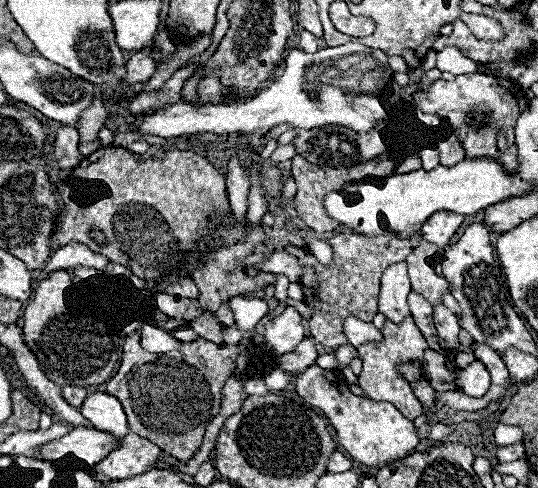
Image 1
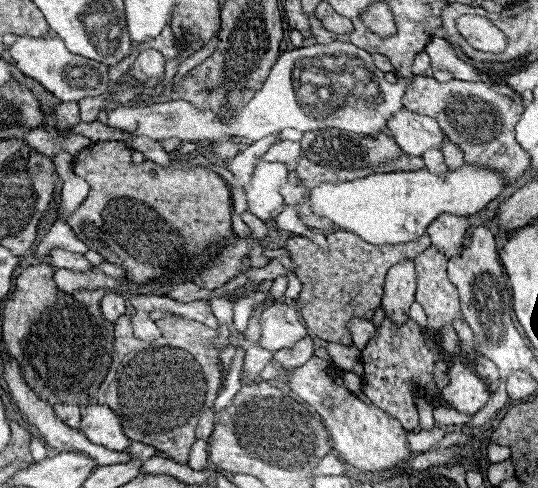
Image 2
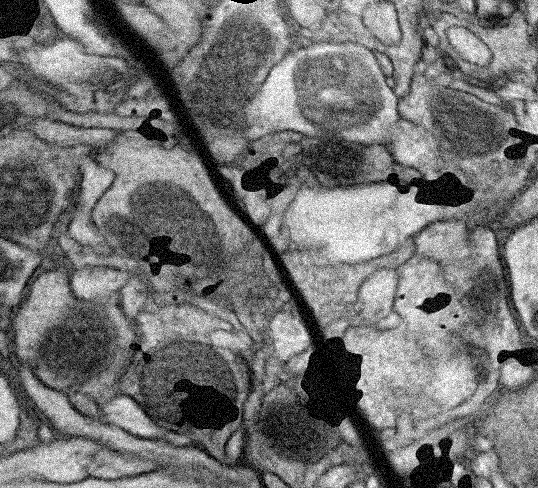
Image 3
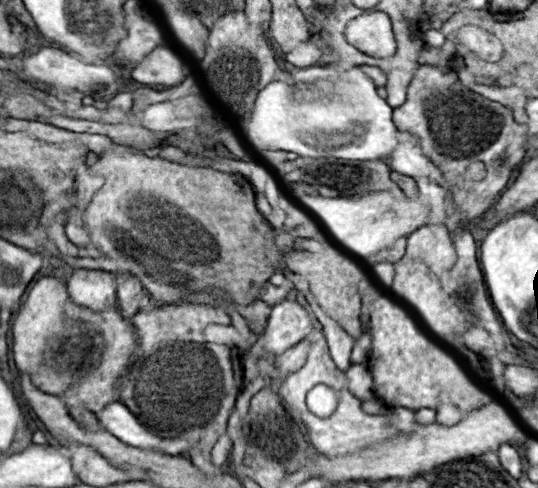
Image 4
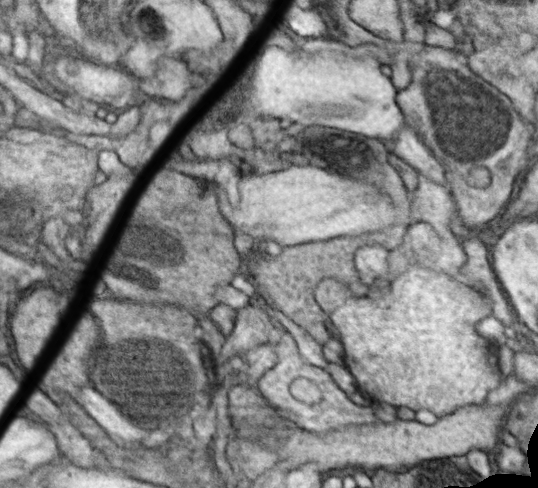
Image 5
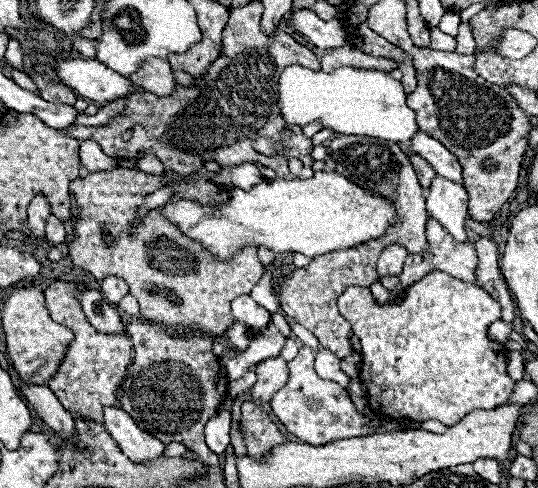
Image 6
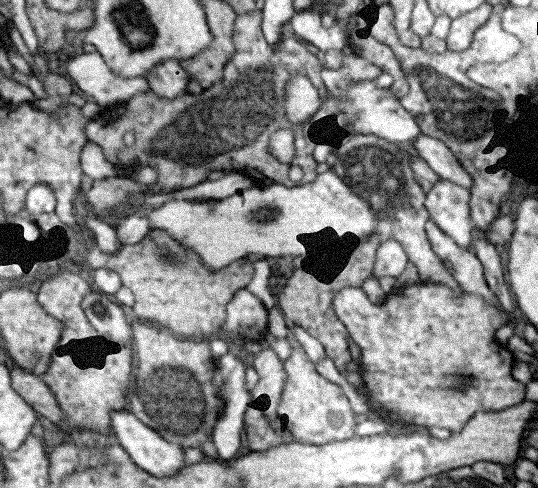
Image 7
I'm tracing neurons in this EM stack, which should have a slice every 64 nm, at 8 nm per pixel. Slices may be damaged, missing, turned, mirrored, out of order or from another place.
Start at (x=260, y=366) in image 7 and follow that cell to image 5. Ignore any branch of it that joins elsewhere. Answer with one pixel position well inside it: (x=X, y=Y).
(x=262, y=359)

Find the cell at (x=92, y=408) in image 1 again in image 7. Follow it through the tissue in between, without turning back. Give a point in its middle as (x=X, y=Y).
(x=151, y=452)

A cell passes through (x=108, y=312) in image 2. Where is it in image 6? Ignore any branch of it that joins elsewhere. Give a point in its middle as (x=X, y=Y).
(x=114, y=287)

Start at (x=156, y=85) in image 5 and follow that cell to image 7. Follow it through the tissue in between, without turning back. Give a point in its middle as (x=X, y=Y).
(x=171, y=80)

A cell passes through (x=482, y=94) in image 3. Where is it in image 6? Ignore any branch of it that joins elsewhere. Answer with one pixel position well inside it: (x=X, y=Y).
(x=529, y=102)

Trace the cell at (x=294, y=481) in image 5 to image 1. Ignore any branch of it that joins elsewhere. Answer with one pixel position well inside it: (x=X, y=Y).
(x=332, y=486)

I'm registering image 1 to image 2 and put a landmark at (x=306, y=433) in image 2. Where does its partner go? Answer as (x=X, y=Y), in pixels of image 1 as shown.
(x=308, y=436)

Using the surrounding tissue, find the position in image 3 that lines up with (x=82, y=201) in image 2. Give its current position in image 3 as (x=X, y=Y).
(x=105, y=190)

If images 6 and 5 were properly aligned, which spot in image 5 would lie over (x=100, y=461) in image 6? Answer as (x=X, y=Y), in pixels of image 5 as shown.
(x=88, y=447)

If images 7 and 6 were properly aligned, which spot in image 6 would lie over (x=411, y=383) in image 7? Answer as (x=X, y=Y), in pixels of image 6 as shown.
(x=409, y=380)

